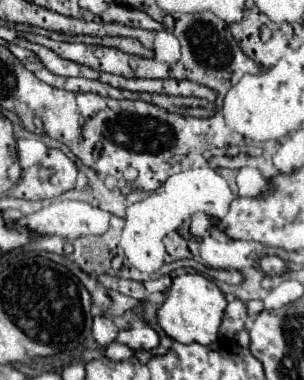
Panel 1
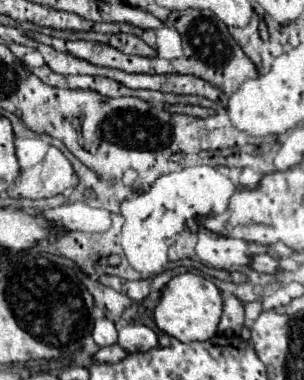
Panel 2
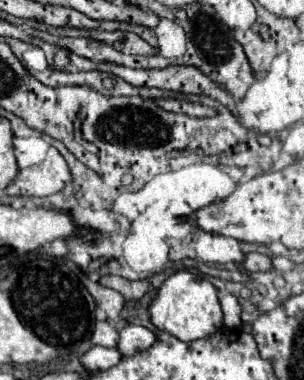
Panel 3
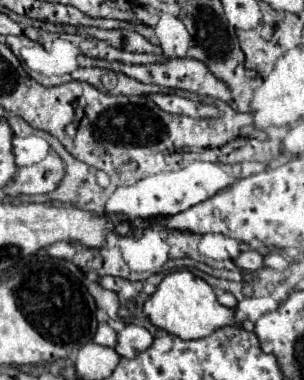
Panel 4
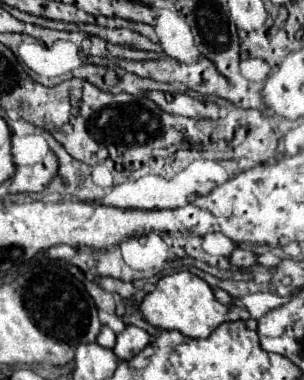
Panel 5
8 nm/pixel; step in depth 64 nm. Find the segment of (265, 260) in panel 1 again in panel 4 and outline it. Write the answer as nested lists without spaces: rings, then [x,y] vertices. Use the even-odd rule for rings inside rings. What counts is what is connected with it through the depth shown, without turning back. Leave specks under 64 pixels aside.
[[[254,250],[240,252],[240,254],[238,254],[238,258],[234,260],[234,264],[236,264],[238,268],[242,268],[242,270],[252,270],[252,272],[264,266],[264,262],[262,262],[262,256],[260,256],[258,252],[254,252]]]

